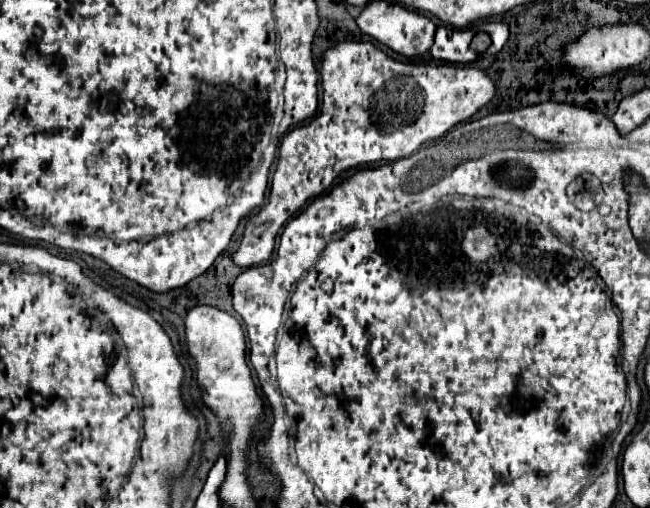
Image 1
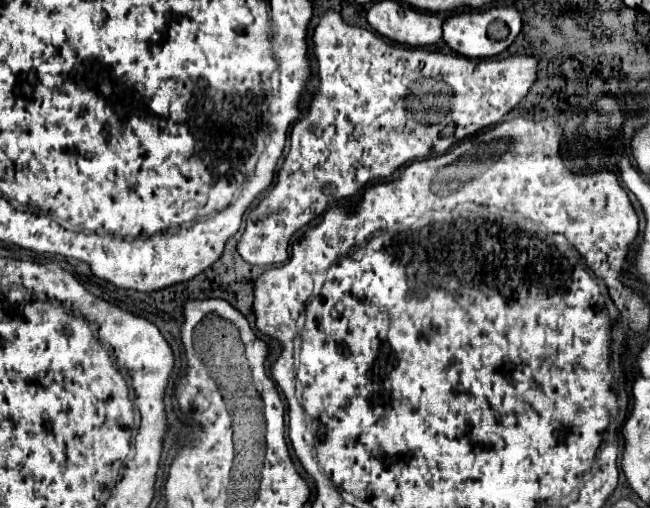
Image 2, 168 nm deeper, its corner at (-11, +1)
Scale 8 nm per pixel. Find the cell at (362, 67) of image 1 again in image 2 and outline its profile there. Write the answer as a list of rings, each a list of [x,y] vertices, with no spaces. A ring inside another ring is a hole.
[[[326,10],[312,34],[314,56],[318,60],[320,88],[308,112],[298,118],[290,132],[290,150],[276,174],[276,184],[250,210],[246,228],[236,244],[238,254],[252,266],[284,264],[288,260],[290,238],[312,220],[322,216],[330,206],[344,198],[356,196],[366,184],[392,178],[404,164],[424,158],[432,152],[444,154],[456,140],[476,136],[500,122],[536,82],[538,60],[528,54],[510,58],[474,59],[438,50],[406,48],[380,34],[346,24],[340,12]]]

